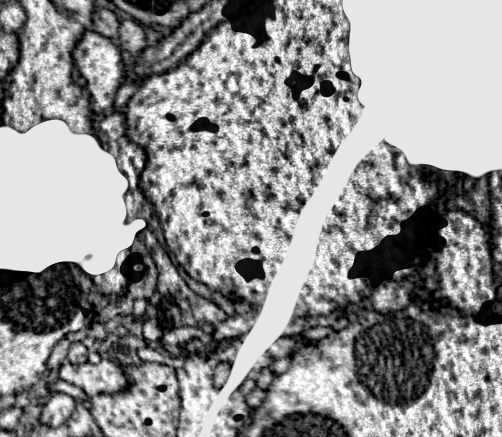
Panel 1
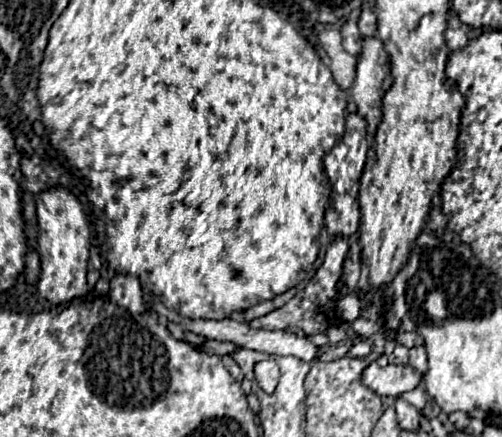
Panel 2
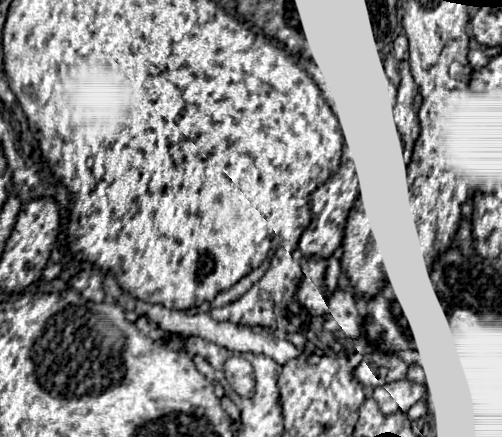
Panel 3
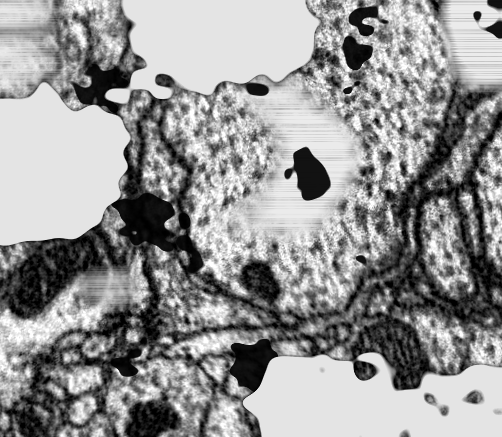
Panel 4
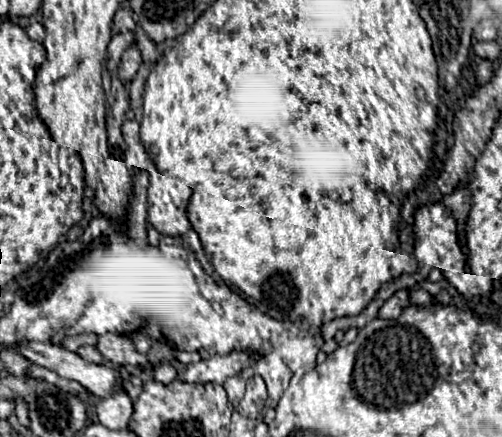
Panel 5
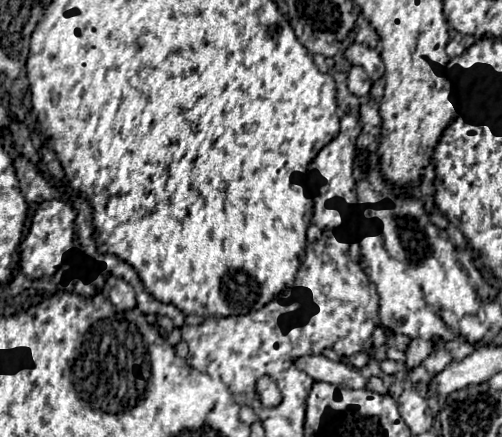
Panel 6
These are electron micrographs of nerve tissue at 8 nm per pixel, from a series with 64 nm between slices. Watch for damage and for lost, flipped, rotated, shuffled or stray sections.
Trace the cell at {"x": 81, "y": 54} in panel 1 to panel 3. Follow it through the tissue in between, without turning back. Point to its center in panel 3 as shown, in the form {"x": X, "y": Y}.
{"x": 402, "y": 117}

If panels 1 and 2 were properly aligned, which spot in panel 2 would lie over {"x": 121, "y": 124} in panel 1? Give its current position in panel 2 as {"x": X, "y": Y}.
{"x": 348, "y": 126}

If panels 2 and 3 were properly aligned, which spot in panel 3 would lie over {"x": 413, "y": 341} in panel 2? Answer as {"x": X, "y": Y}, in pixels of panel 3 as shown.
{"x": 409, "y": 360}

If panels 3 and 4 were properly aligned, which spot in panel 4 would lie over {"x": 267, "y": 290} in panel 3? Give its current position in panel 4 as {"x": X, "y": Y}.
{"x": 189, "y": 295}

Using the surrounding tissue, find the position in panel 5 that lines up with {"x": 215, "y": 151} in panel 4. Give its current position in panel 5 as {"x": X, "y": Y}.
{"x": 186, "y": 163}

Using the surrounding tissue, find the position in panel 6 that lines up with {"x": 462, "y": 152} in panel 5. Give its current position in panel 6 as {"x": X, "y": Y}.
{"x": 27, "y": 152}

